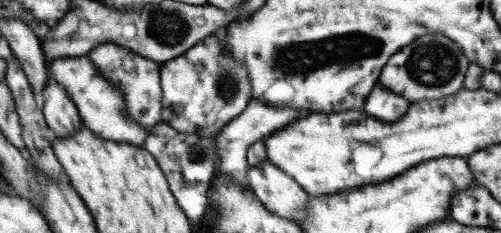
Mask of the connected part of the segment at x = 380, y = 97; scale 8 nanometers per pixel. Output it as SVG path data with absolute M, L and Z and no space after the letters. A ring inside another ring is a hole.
M375 83L361 106L363 113L380 122L396 122L408 110L409 102L403 97Z

